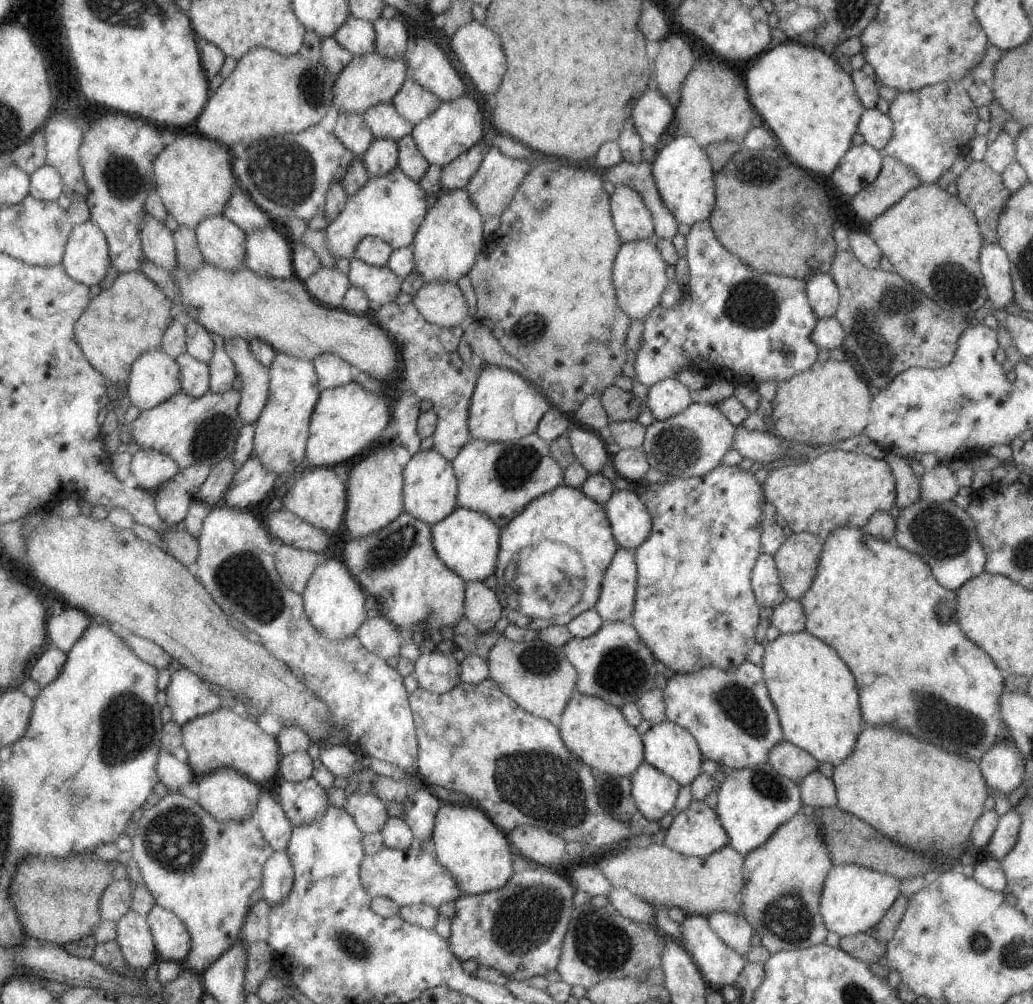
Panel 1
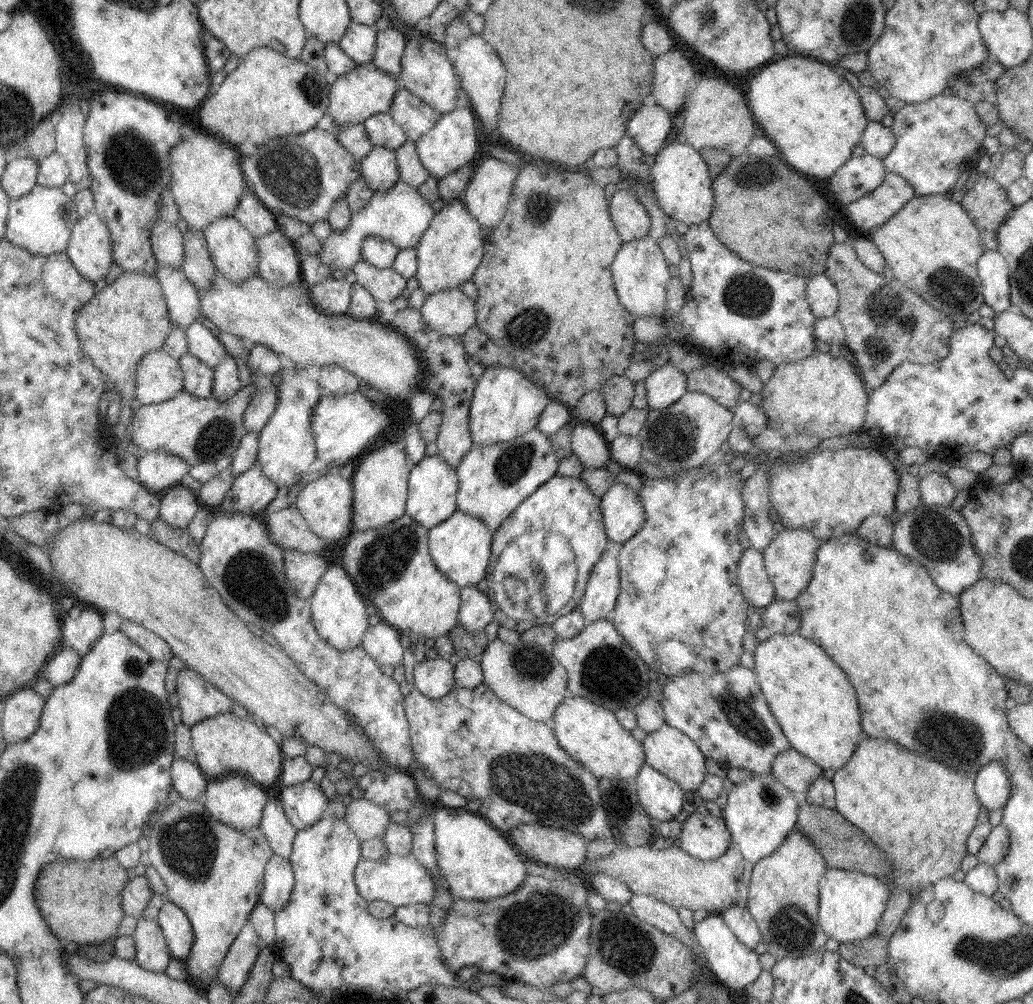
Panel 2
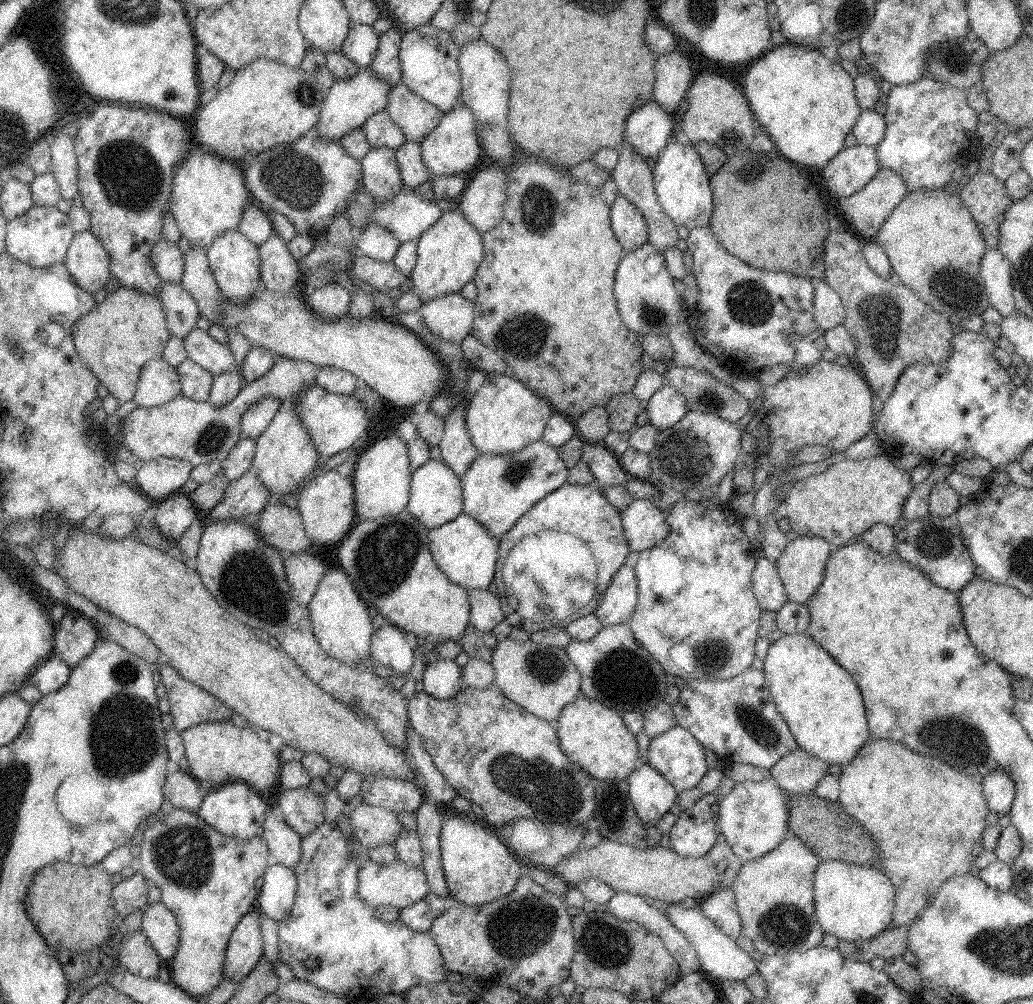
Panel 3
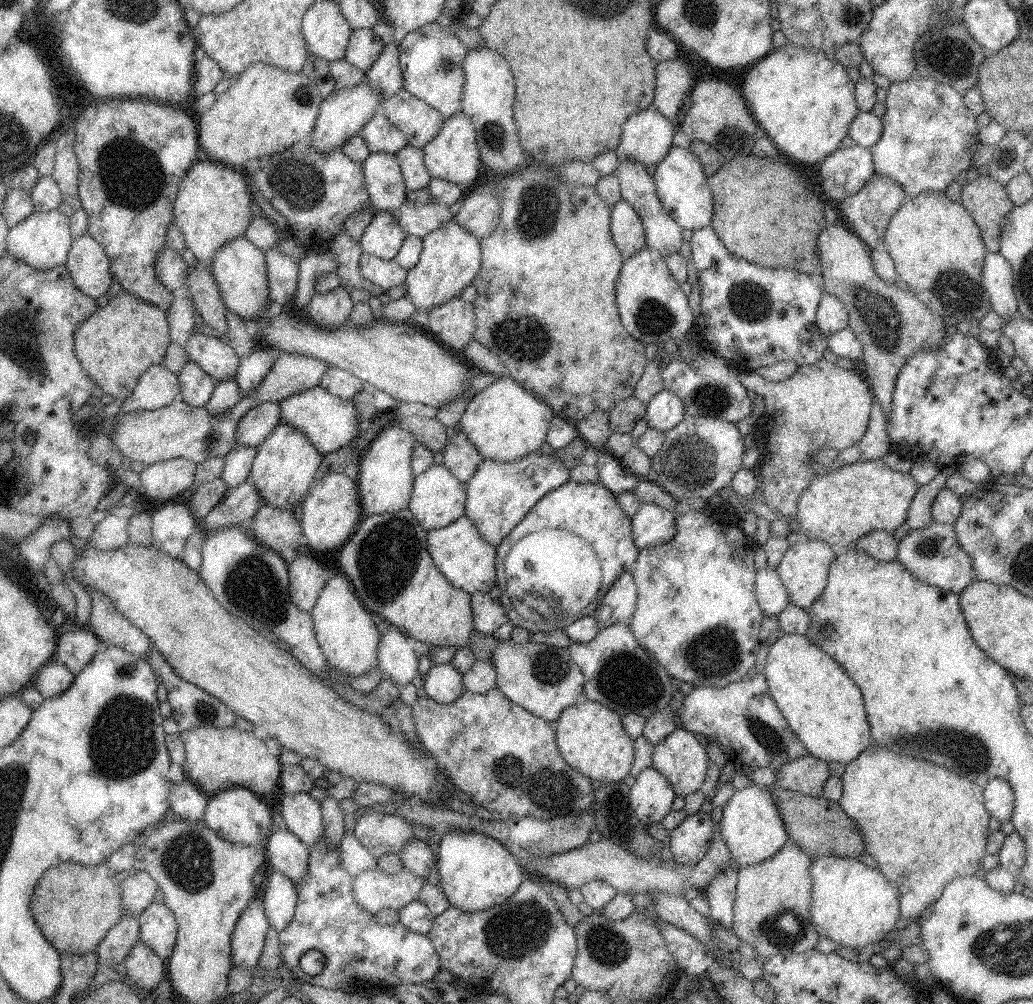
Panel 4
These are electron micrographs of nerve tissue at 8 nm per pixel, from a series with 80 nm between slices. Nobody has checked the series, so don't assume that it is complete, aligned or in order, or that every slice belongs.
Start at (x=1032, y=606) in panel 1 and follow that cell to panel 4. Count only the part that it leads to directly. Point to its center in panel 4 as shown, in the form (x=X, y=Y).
(x=1012, y=629)

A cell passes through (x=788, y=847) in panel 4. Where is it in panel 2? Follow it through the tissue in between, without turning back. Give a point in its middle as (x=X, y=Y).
(x=784, y=896)

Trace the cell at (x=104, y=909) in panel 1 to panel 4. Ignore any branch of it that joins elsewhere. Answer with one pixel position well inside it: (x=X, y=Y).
(x=140, y=891)

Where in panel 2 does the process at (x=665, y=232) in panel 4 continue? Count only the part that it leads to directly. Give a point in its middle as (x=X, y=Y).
(x=634, y=173)

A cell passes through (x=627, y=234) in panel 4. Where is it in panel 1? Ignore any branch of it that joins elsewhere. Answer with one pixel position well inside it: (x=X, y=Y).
(x=633, y=222)

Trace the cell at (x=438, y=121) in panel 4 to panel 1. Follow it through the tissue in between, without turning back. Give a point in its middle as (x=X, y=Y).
(x=414, y=104)

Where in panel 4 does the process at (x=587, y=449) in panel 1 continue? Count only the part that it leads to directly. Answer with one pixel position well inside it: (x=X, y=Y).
(x=612, y=475)

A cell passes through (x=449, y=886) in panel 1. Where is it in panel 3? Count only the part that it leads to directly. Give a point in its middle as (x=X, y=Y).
(x=399, y=885)

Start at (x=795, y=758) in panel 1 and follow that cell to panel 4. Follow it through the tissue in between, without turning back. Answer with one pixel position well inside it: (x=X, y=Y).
(x=806, y=775)

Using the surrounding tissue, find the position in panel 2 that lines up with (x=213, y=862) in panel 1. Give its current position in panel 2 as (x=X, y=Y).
(x=219, y=860)

